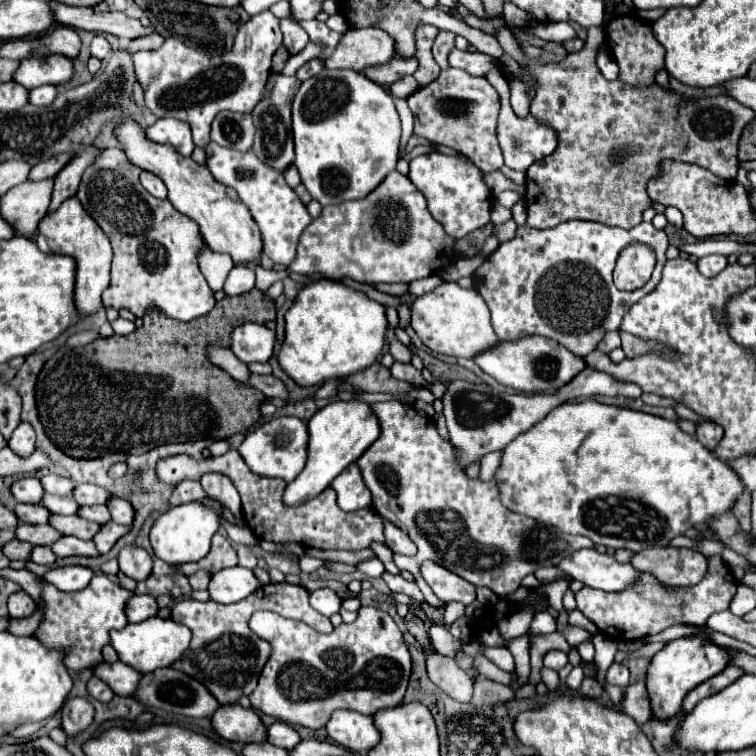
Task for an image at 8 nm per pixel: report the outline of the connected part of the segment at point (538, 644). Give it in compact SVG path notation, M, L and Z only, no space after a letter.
M557 632L547 634L547 636L537 636L531 640L531 676L529 676L529 684L537 686L541 682L541 668L543 668L543 656L549 650L563 650L563 652L571 652L571 644L559 636Z

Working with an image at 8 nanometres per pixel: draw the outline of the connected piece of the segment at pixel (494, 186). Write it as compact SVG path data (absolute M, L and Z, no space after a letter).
M499 172L483 174L483 176L485 176L485 182L487 182L487 186L491 188L493 194L499 194L499 192L503 192L503 190L513 190L518 192L521 196L524 196L525 194L525 185L517 185L509 180L507 176L499 174Z

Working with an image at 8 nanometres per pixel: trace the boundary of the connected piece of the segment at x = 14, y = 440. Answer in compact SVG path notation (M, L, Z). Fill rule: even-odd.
M21 422L19 428L13 432L13 436L9 440L9 448L21 458L27 458L29 454L33 454L33 450L35 450L35 432L27 422Z

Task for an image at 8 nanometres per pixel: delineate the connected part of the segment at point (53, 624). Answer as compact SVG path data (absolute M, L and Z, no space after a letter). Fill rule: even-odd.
M95 574L89 586L83 588L81 592L67 592L67 594L43 580L41 590L43 620L33 636L45 648L65 652L65 666L69 670L95 668L99 662L103 662L101 648L109 642L109 630L123 628L127 624L125 602L131 596L133 596L131 592L119 588L105 574Z

